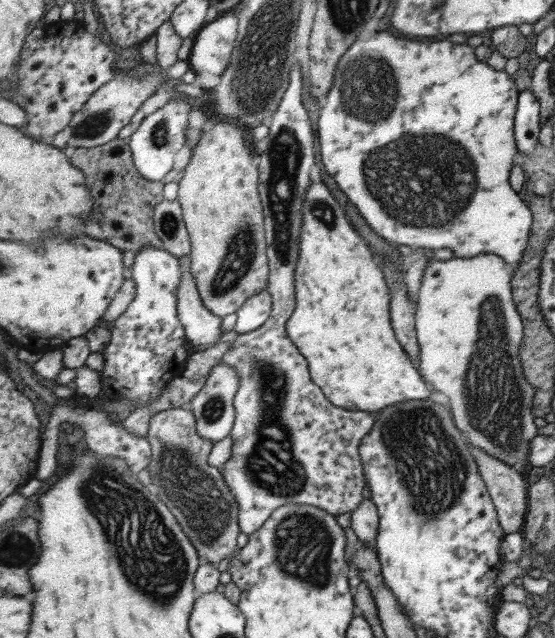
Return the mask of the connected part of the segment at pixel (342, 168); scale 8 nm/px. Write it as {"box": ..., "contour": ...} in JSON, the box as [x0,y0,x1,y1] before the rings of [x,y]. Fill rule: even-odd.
{"box":[318,31,534,274],"contour":[[[381,31],[374,34],[373,38],[357,39],[349,47],[336,68],[331,92],[333,96],[330,96],[328,104],[322,105],[318,116],[318,140],[322,164],[375,233],[392,245],[432,250],[448,248],[457,257],[501,255],[514,274],[514,270],[519,268],[523,256],[526,255],[530,244],[531,228],[534,226],[534,213],[509,184],[513,158],[519,153],[518,141],[515,140],[515,119],[521,91],[517,89],[514,78],[504,70],[493,68],[488,62],[481,62],[477,58],[476,48],[467,45],[467,42],[453,43],[446,39],[415,42],[415,40],[397,38],[391,32]]]}

